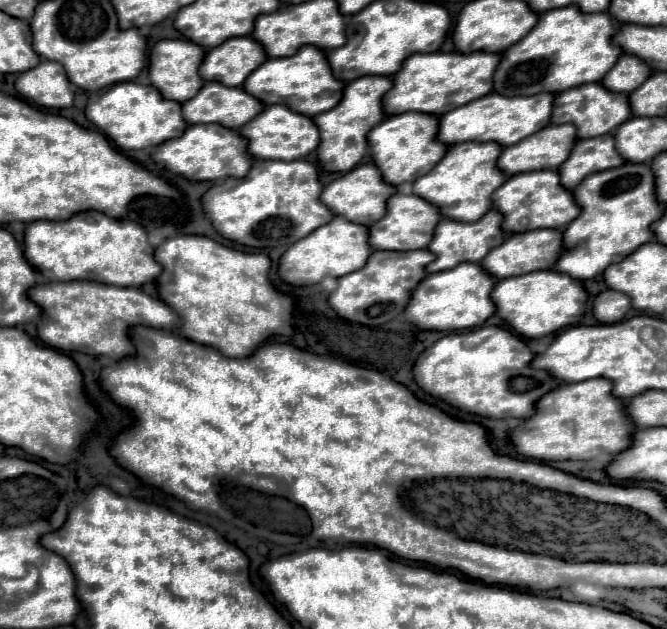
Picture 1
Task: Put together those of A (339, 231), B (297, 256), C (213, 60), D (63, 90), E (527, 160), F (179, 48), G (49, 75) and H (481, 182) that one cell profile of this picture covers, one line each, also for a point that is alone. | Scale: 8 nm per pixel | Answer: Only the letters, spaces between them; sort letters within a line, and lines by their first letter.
A B
C
D G
E
F
H

